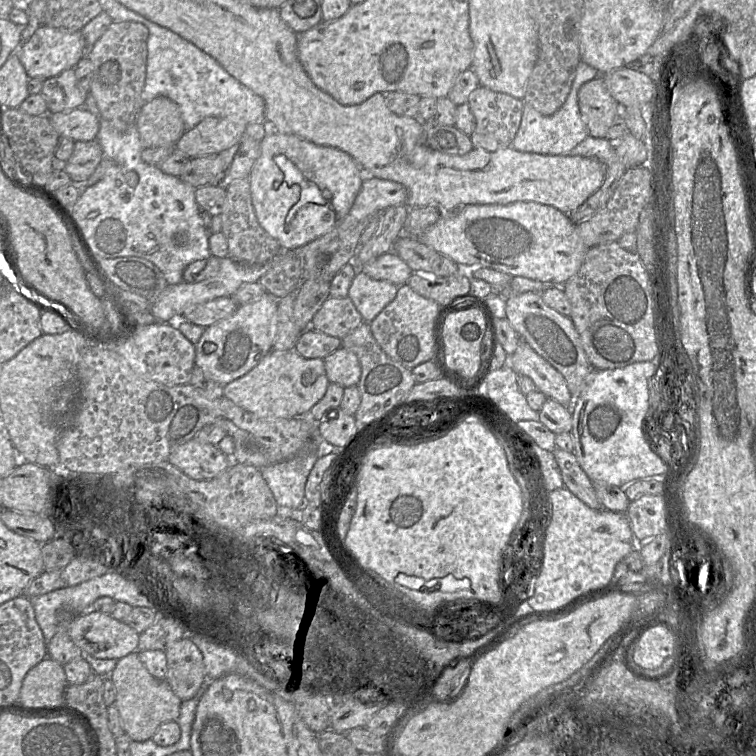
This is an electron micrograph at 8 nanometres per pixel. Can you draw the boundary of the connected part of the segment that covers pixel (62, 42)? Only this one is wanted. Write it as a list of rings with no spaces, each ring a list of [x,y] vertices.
[[[40,25],[32,36],[17,49],[17,55],[29,78],[46,80],[74,68],[86,56],[86,43],[80,31],[63,32]]]

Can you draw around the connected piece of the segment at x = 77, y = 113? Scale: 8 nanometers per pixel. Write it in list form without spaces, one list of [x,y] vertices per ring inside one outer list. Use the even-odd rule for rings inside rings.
[[[85,104],[84,107],[48,116],[58,135],[73,141],[95,140],[100,128],[100,117],[88,111]]]

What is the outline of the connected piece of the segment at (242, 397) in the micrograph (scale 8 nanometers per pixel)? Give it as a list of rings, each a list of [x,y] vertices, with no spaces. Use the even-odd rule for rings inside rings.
[[[295,350],[271,351],[246,375],[224,387],[224,397],[259,418],[292,418],[308,415],[329,385],[324,359],[304,358]]]

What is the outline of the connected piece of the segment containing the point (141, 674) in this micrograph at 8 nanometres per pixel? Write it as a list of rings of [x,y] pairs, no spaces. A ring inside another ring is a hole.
[[[137,652],[119,659],[115,669],[104,678],[110,678],[115,685],[115,705],[119,710],[125,733],[133,741],[143,742],[152,739],[161,724],[177,721],[183,701],[166,681],[158,680],[148,672]]]

